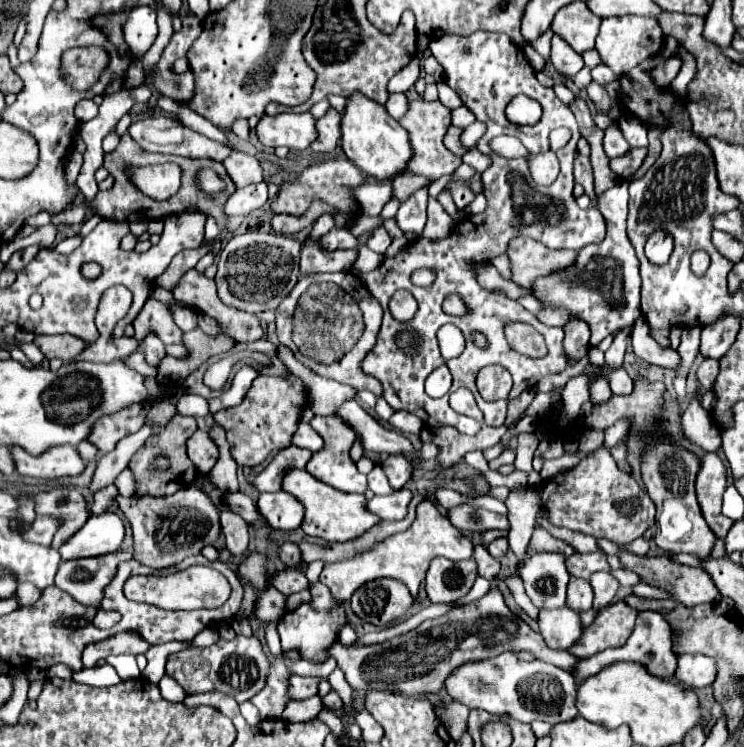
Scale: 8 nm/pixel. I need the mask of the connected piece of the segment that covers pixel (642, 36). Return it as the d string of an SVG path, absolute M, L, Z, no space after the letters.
M630 14L604 18L602 26L600 26L600 34L596 38L596 48L598 48L604 64L608 68L612 68L612 72L616 76L630 72L634 66L638 66L646 58L654 56L662 48L662 44L664 44L664 34L662 34L662 28L658 26L658 22L654 18L630 16Z

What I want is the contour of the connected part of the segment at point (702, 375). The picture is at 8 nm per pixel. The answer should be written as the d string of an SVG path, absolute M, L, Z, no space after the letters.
M705 359L696 372L697 382L706 389L712 389L714 381L719 373L719 361L715 359Z

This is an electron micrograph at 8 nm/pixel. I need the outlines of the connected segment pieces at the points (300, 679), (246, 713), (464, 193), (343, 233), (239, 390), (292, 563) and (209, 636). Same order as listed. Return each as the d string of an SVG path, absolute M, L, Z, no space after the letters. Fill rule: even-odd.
M290 676L290 696L292 700L304 700L318 694L320 678L304 678L304 676Z
M244 702L244 704L240 704L240 710L242 710L244 720L246 720L250 726L256 726L256 724L260 722L260 714L258 714L258 710L256 710L256 706L254 706L252 702Z
M464 182L448 184L446 190L450 190L450 194L452 194L452 198L454 198L458 210L464 210L464 206L468 206L468 204L474 200L474 192L472 192L470 186L464 184Z
M334 228L332 232L322 236L322 246L324 248L354 248L358 246L358 238L350 234L350 230L342 230L342 228Z
M248 364L242 366L242 368L238 370L238 374L234 376L234 382L232 382L232 386L228 388L228 392L222 392L218 398L210 398L210 400L208 400L210 412L216 414L216 412L222 410L222 408L232 408L232 406L240 404L242 398L244 398L246 392L248 392L248 388L252 386L252 382L254 382L256 376L258 376L256 368L252 368L252 366L248 366Z
M286 542L280 548L280 558L286 564L286 568L298 568L302 564L302 552L294 542Z
M206 628L206 630L202 630L198 636L194 636L194 646L198 646L198 648L202 648L202 646L210 646L212 642L216 642L218 640L218 630L214 628Z

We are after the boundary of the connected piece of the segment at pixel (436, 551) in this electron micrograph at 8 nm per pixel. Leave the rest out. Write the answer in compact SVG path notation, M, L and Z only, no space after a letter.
M424 500L418 504L416 520L406 532L390 536L376 548L372 548L352 560L324 564L320 582L332 590L332 594L338 602L344 602L344 600L350 600L352 592L356 588L360 588L362 584L366 584L370 580L378 580L380 576L392 576L392 578L404 582L408 586L410 594L414 594L414 598L418 598L420 582L424 580L424 574L426 574L432 558L444 556L444 558L456 562L456 560L472 558L472 554L474 554L474 544L460 530L456 530L450 524L450 520L446 516L442 516L430 500Z

